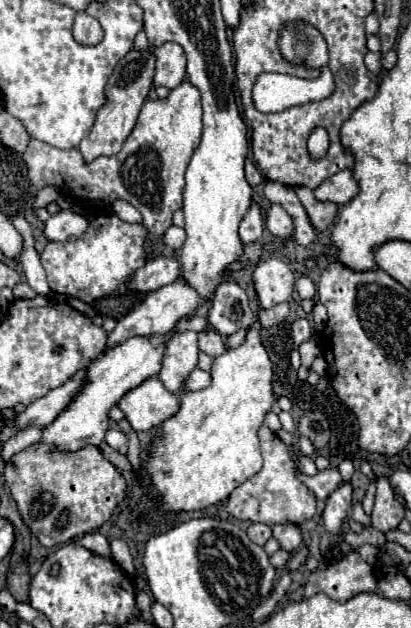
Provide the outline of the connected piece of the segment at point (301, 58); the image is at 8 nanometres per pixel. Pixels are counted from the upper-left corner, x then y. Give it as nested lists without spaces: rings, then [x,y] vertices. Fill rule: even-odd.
[[[301,22],[285,24],[279,46],[285,60],[307,68],[327,70],[327,44],[313,26],[305,26]]]

